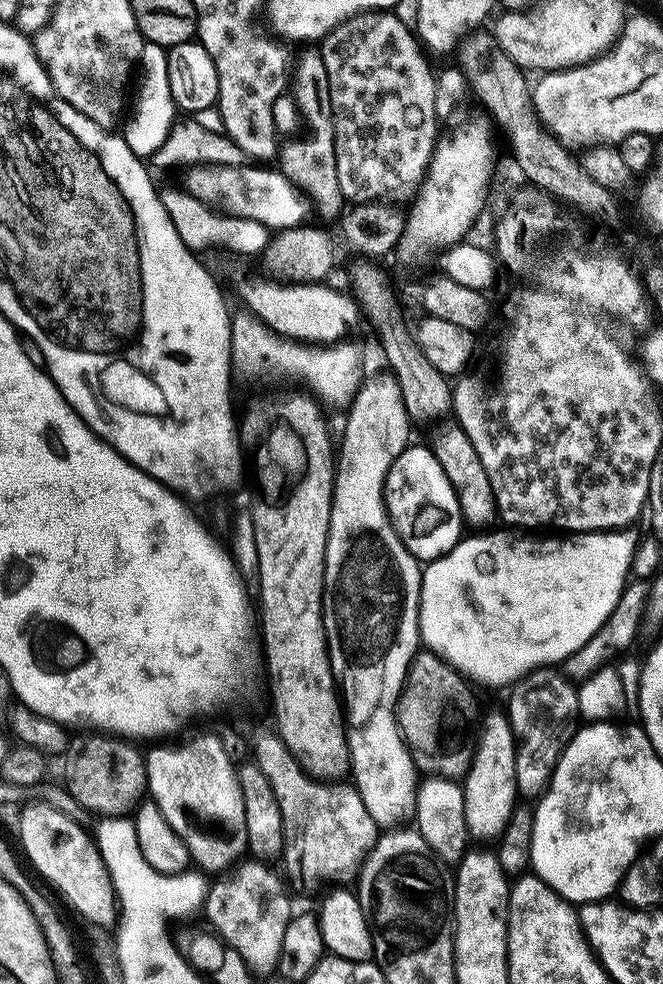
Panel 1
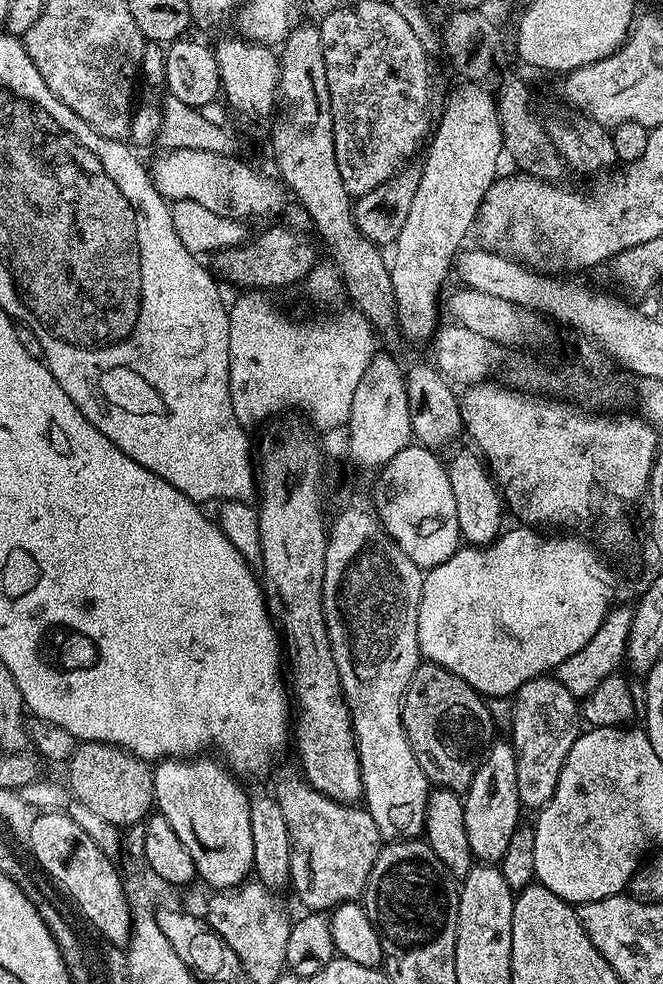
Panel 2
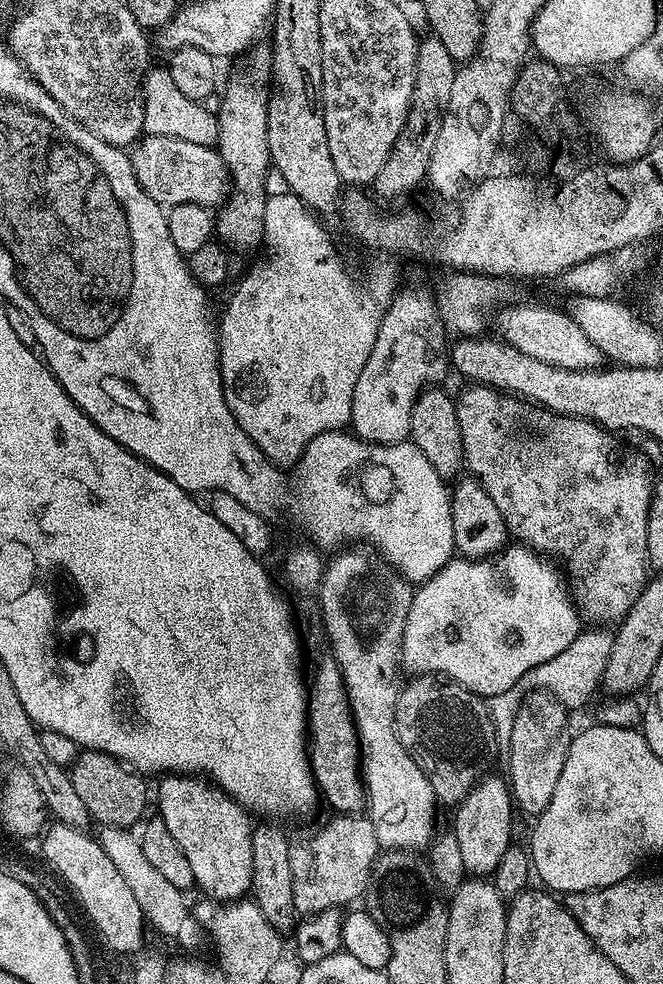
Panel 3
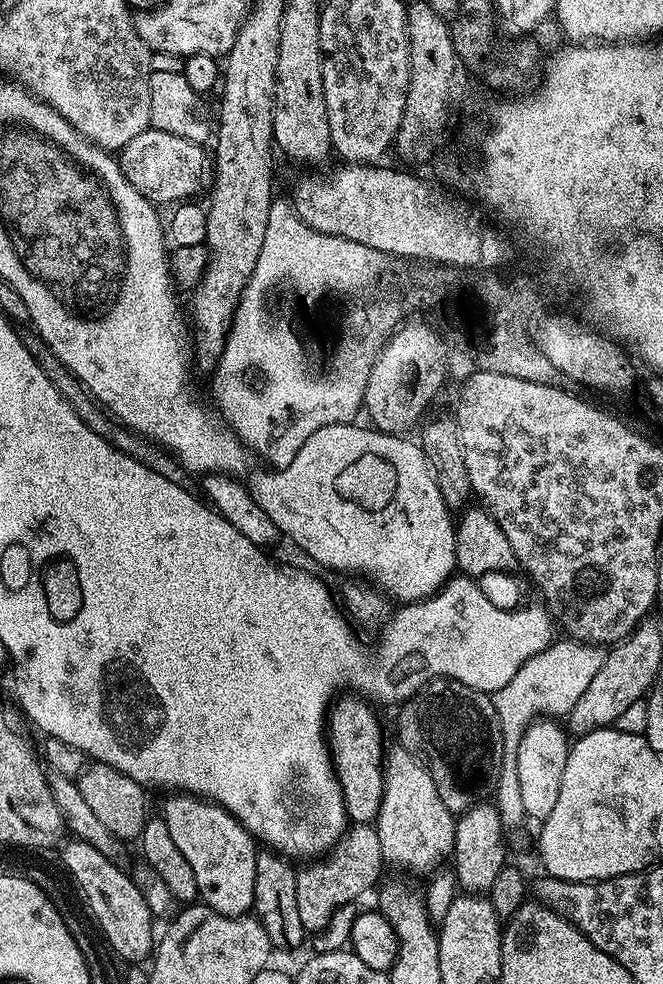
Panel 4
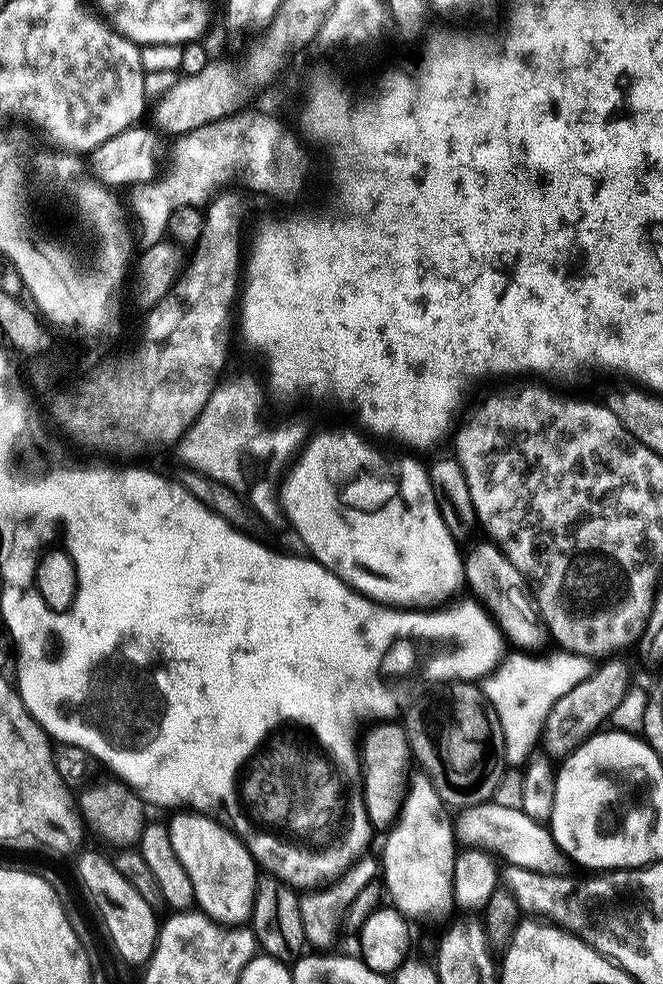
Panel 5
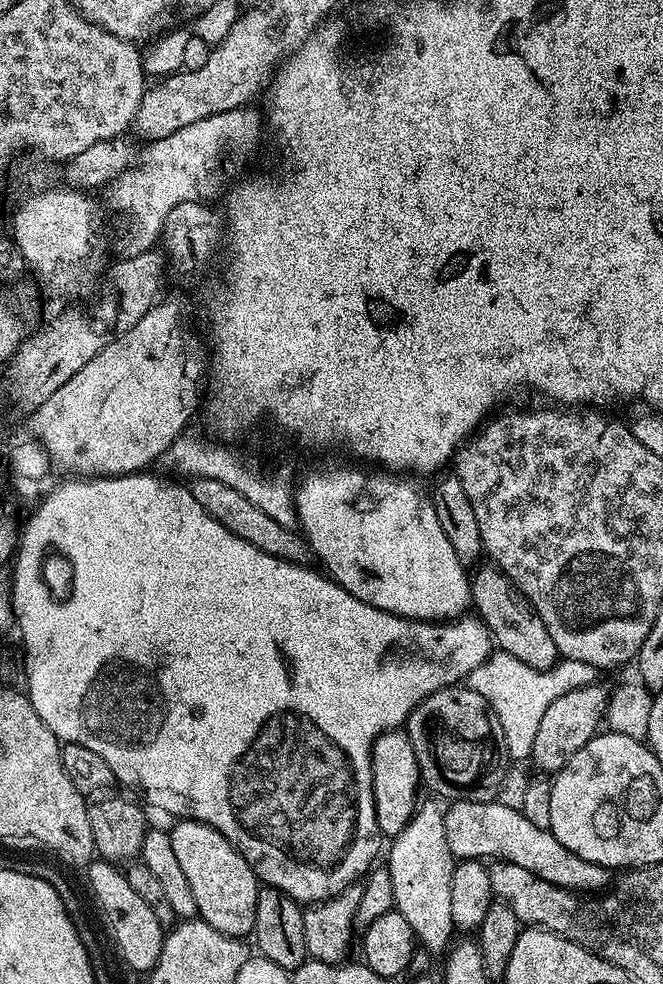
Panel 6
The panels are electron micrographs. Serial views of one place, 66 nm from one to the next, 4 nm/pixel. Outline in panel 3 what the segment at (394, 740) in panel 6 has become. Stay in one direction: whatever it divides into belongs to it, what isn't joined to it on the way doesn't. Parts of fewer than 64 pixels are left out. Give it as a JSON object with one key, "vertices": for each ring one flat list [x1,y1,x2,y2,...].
{"vertices":[[324,654,324,657,321,658,320,661,316,664,316,669,313,670,312,676,310,672,310,683,306,688,306,695,308,698,308,731,306,733,308,738,308,759,312,762,312,776,316,780,317,789,326,801,328,800,328,804,340,814,356,814,361,811,365,807,366,804,366,785,364,782,364,778,362,775,362,757,360,754,360,736,356,732,356,722,352,719,352,708,348,704,348,690,344,686,344,679,342,678,342,674,340,673,339,668,336,666,336,661,332,659,331,655]]}

